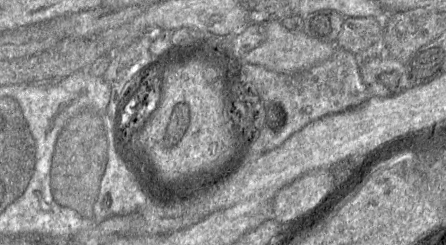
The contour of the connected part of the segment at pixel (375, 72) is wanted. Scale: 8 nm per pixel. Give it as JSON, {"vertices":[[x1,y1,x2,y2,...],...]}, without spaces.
{"vertices":[[383,34,382,39,366,49,365,51,356,55,358,67,362,78,368,88,369,96,379,98,388,98,397,95,407,89,412,88,412,81,408,75,406,64,387,55,387,49,384,46]]}

